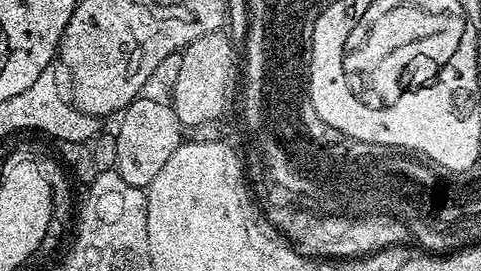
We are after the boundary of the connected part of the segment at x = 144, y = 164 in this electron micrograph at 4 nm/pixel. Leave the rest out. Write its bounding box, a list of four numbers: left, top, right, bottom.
[115,95,183,189]

